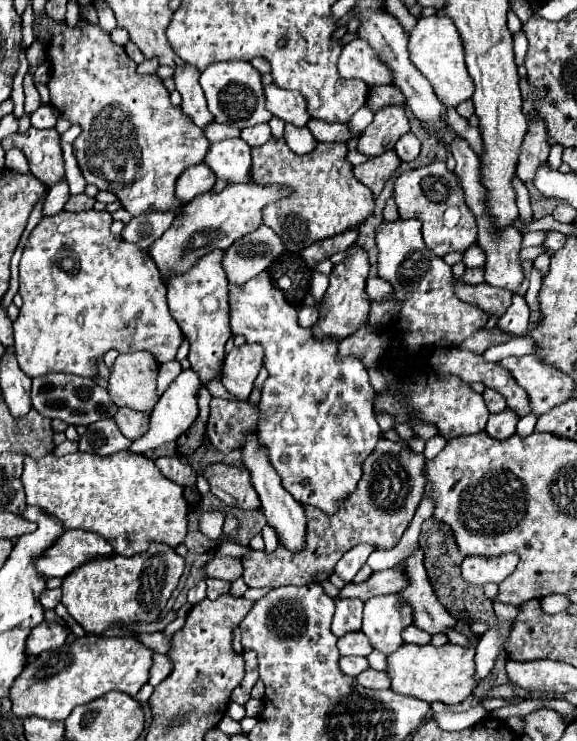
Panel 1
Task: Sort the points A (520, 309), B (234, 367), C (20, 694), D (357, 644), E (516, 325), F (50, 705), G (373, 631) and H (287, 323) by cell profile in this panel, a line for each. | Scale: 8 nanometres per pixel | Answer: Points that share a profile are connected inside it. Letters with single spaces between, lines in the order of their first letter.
A E
B
C F
D
G
H

